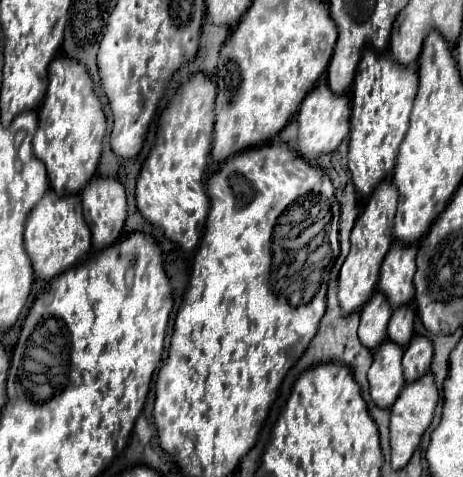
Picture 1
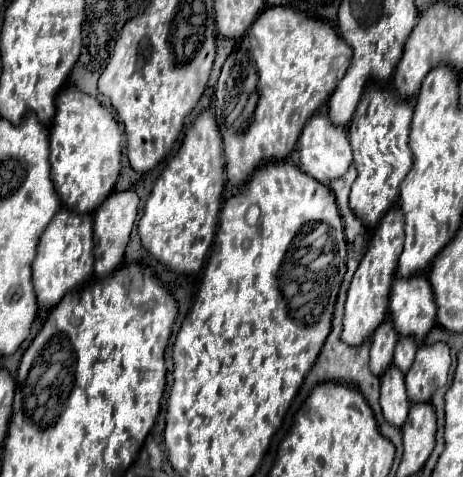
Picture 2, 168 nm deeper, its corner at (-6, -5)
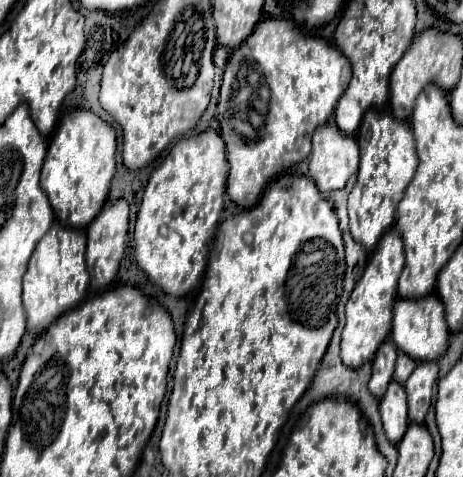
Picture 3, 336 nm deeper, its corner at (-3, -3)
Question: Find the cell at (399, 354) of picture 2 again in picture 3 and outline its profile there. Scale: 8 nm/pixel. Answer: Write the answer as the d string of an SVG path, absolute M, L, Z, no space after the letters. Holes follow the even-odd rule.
M399 350L393 380L399 380L399 384L405 384L405 382L407 382L407 376L411 376L411 372L415 370L415 364L417 364L417 362L415 362L413 358L409 358L405 352Z

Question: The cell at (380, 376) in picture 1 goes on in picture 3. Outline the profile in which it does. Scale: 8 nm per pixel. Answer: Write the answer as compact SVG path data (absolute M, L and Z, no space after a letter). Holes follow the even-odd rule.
M395 380L389 382L389 388L379 402L379 412L381 412L383 430L385 430L387 440L391 440L391 444L399 444L399 440L403 438L403 434L409 426L409 418L407 418L405 388L401 384L397 384Z

